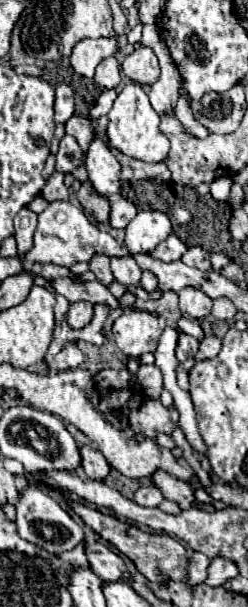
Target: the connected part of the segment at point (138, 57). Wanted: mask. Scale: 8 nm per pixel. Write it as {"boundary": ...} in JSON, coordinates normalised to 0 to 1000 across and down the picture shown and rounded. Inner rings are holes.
{"boundary":[[[593,76],[544,79],[544,86],[504,96],[488,112],[504,125],[520,125],[552,138],[617,138],[641,129],[641,99]]]}

